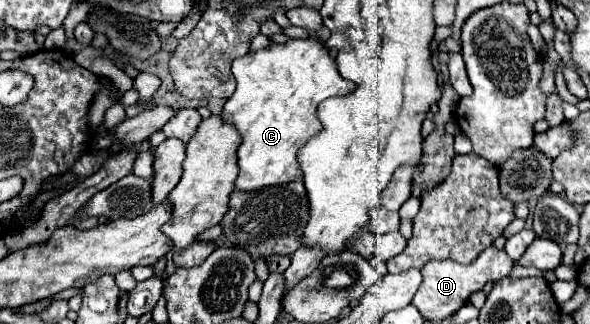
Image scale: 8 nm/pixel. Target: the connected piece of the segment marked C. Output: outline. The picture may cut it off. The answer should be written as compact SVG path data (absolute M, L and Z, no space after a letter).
M293 39L293 41L283 43L283 45L271 45L269 49L251 51L251 53L247 53L245 57L239 57L239 59L233 63L233 75L235 75L235 79L237 79L237 91L231 95L231 99L227 99L227 103L225 103L225 107L223 107L223 113L221 113L221 119L227 121L227 123L231 123L231 125L237 129L237 133L241 135L241 139L243 139L241 145L239 145L239 149L237 149L239 177L237 177L237 181L235 181L235 189L237 189L237 191L257 191L257 189L263 189L263 187L283 185L283 183L291 183L291 181L303 179L303 171L301 171L301 167L299 167L299 163L297 163L297 149L299 149L311 135L315 135L315 131L319 131L319 119L317 119L317 115L315 115L317 105L319 105L321 101L329 99L329 97L347 95L347 93L355 91L357 85L351 83L351 81L347 81L347 79L343 79L343 77L339 75L337 65L335 65L335 61L329 57L327 47L325 47L323 43L319 43L317 39Z

